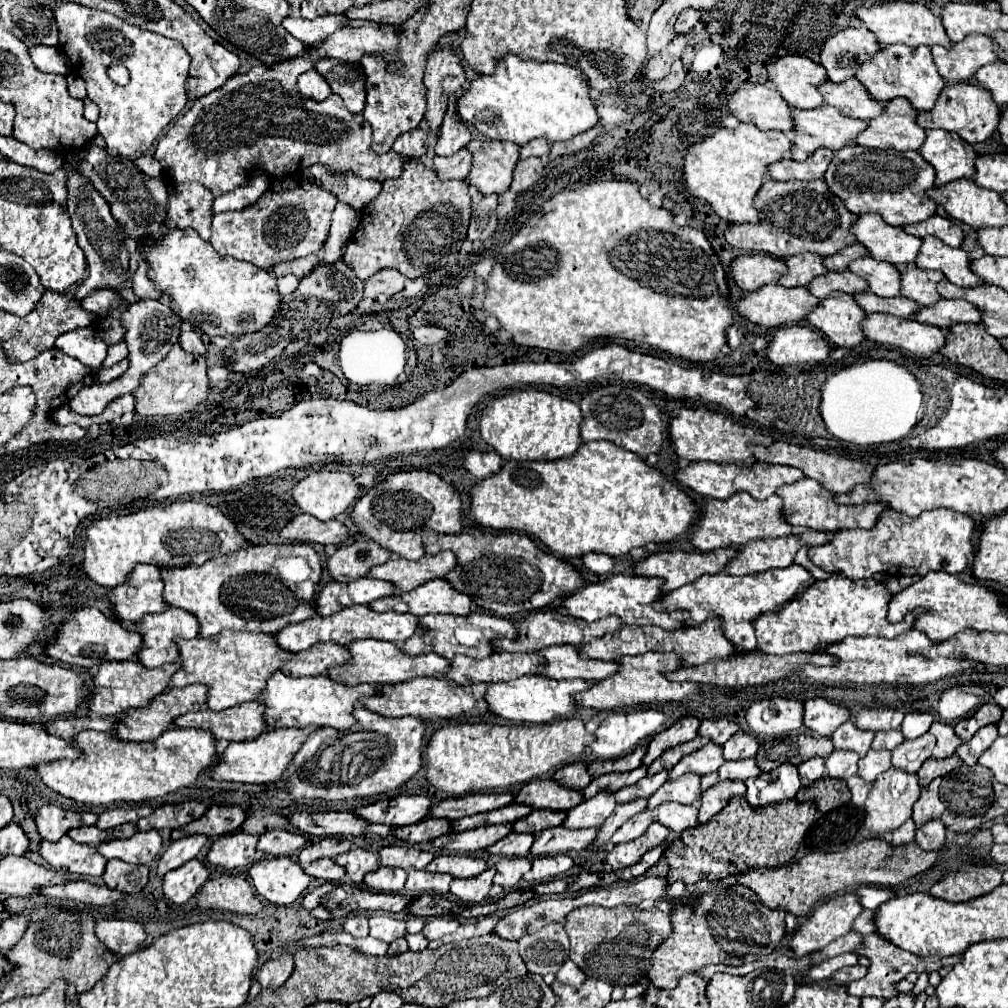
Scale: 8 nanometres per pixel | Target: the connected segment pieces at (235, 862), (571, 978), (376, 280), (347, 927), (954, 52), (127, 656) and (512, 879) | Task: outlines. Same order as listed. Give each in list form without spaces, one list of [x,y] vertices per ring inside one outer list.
[[[226,834],[218,836],[206,854],[206,862],[222,866],[226,870],[238,866],[250,866],[263,859],[265,854],[256,850],[259,836],[252,834]]]
[[[566,960],[566,964],[562,964],[562,968],[558,970],[556,978],[558,978],[558,982],[570,984],[574,988],[580,988],[586,982],[586,974],[574,962],[570,962],[570,960]]]
[[[384,268],[378,274],[374,274],[370,280],[364,282],[364,296],[366,298],[374,298],[374,300],[378,296],[392,298],[394,294],[404,290],[404,282],[406,282],[404,274],[400,274],[398,270]]]
[[[350,914],[344,924],[342,924],[344,932],[348,932],[354,938],[364,938],[368,936],[368,918],[366,914]]]
[[[980,34],[966,36],[950,50],[934,46],[932,54],[938,72],[944,76],[944,80],[956,80],[956,82],[970,80],[974,78],[978,68],[1000,60],[996,52],[996,42],[990,36],[980,36]]]
[[[82,608],[68,616],[58,636],[48,644],[46,654],[64,664],[70,664],[72,668],[96,670],[102,662],[136,660],[140,648],[142,648],[142,636],[138,632],[126,630],[116,618],[104,616],[98,608]]]
[[[502,858],[496,862],[498,872],[494,876],[494,884],[500,884],[502,888],[512,888],[530,870],[530,866],[530,858]]]

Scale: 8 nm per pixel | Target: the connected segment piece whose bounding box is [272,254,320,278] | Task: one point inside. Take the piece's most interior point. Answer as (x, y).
(301, 267)

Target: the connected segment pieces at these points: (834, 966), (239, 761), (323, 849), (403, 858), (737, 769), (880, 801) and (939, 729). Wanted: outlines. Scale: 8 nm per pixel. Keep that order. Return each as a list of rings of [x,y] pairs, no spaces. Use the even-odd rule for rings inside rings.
[[[850,952],[850,954],[838,954],[838,956],[834,956],[834,958],[824,960],[824,962],[818,964],[818,966],[814,966],[814,968],[806,974],[806,978],[812,980],[812,982],[828,980],[836,970],[840,970],[840,968],[844,968],[844,966],[852,966],[852,964],[856,964],[856,962],[858,962],[858,954],[854,954],[854,952]]]
[[[304,728],[304,730],[268,730],[266,734],[260,734],[256,740],[244,740],[244,742],[230,742],[224,750],[224,756],[220,758],[218,766],[212,770],[214,780],[228,780],[228,782],[250,782],[250,784],[272,784],[280,782],[282,774],[286,772],[286,766],[294,760],[294,754],[298,754],[300,746],[306,742],[306,738],[316,732],[316,728]]]
[[[312,838],[306,842],[306,846],[302,848],[298,862],[302,866],[308,866],[310,862],[318,860],[318,858],[336,858],[342,852],[350,850],[350,840],[340,840],[340,838]]]
[[[392,846],[380,850],[380,864],[382,866],[396,866],[396,868],[418,868],[422,870],[434,858],[432,852],[420,850],[416,846]]]
[[[746,758],[746,760],[736,760],[736,762],[724,762],[722,764],[722,774],[720,780],[740,780],[746,782],[752,776],[758,776],[760,768],[756,766],[754,758]]]
[[[896,768],[882,772],[882,776],[878,776],[878,780],[874,782],[874,786],[868,794],[868,800],[866,800],[866,820],[864,820],[866,828],[872,834],[884,834],[884,832],[896,830],[908,818],[912,818],[912,806],[918,798],[920,798],[920,786],[918,786],[916,774],[896,770]]]
[[[934,722],[930,726],[930,734],[936,736],[936,746],[934,746],[934,758],[948,758],[956,752],[960,746],[960,738],[954,734],[954,728],[944,722]]]

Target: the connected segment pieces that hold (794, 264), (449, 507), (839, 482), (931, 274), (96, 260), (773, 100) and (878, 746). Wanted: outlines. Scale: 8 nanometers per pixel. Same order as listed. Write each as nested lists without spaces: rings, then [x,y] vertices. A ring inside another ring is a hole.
[[[798,254],[798,256],[792,256],[790,260],[786,260],[788,274],[784,274],[778,284],[786,286],[786,288],[808,286],[816,276],[828,274],[826,266],[822,266],[822,258],[824,256],[820,256],[820,254]]]
[[[426,470],[396,472],[384,482],[368,488],[362,498],[356,500],[352,518],[360,532],[390,552],[418,560],[426,554],[422,544],[422,530],[430,528],[438,534],[460,534],[464,530],[462,502],[458,492],[440,476]]]
[[[774,442],[772,446],[750,446],[750,450],[754,452],[754,456],[758,458],[758,462],[770,462],[770,464],[788,464],[794,468],[800,468],[808,478],[818,480],[824,488],[828,488],[834,494],[846,494],[850,490],[854,490],[854,486],[864,484],[870,486],[870,478],[874,474],[874,466],[860,462],[860,460],[848,460],[836,454],[828,454],[810,446],[796,446],[796,444],[788,444],[788,442]]]
[[[910,268],[910,270],[902,270],[902,288],[900,290],[902,290],[902,296],[916,300],[922,306],[930,306],[942,300],[942,296],[936,290],[938,282],[942,280],[944,280],[942,272]]]
[[[78,172],[66,174],[68,184],[68,214],[72,218],[74,232],[78,236],[78,244],[84,248],[86,262],[88,262],[88,278],[78,286],[76,290],[76,302],[80,304],[86,296],[92,292],[104,290],[104,288],[118,288],[122,282],[128,280],[130,272],[130,254],[124,246],[124,232],[120,224],[110,214],[110,206],[106,206],[106,200],[94,190],[94,186]]]
[[[746,84],[728,100],[730,112],[746,122],[756,124],[760,130],[792,132],[794,120],[790,118],[790,104],[766,84]]]
[[[890,730],[890,732],[878,732],[874,742],[872,742],[872,748],[874,750],[894,750],[898,744],[904,742],[904,736],[900,730]]]

